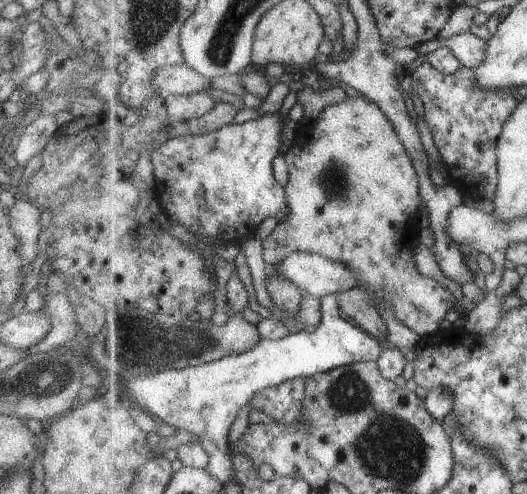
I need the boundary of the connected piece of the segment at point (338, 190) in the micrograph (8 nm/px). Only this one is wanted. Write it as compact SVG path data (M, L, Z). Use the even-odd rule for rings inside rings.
M362 95L361 97L346 96L346 98L333 105L329 105L324 108L320 113L319 121L316 123L316 127L310 131L310 137L306 139L300 139L292 149L290 153L285 155L285 159L290 163L290 169L292 169L292 177L290 177L290 183L286 187L286 193L288 193L288 201L290 201L290 217L288 219L282 219L277 224L277 227L272 231L271 235L264 240L264 259L271 267L284 263L294 253L308 252L320 253L324 257L333 259L334 261L342 261L346 263L360 279L360 286L364 289L368 289L372 293L372 305L379 307L379 305L390 305L396 318L402 323L407 325L409 328L418 333L423 337L432 337L436 335L440 330L445 328L446 314L450 310L454 310L455 306L458 306L458 300L444 285L441 285L436 279L432 279L432 275L424 275L416 263L415 248L417 247L417 236L419 230L419 213L420 207L422 207L422 180L420 174L416 169L415 161L412 159L411 153L408 151L404 141L400 139L399 133L396 133L396 127L390 117L388 117L386 111L378 105L378 103L372 101L367 96ZM294 171L298 173L298 191L292 191L292 179L294 179Z

